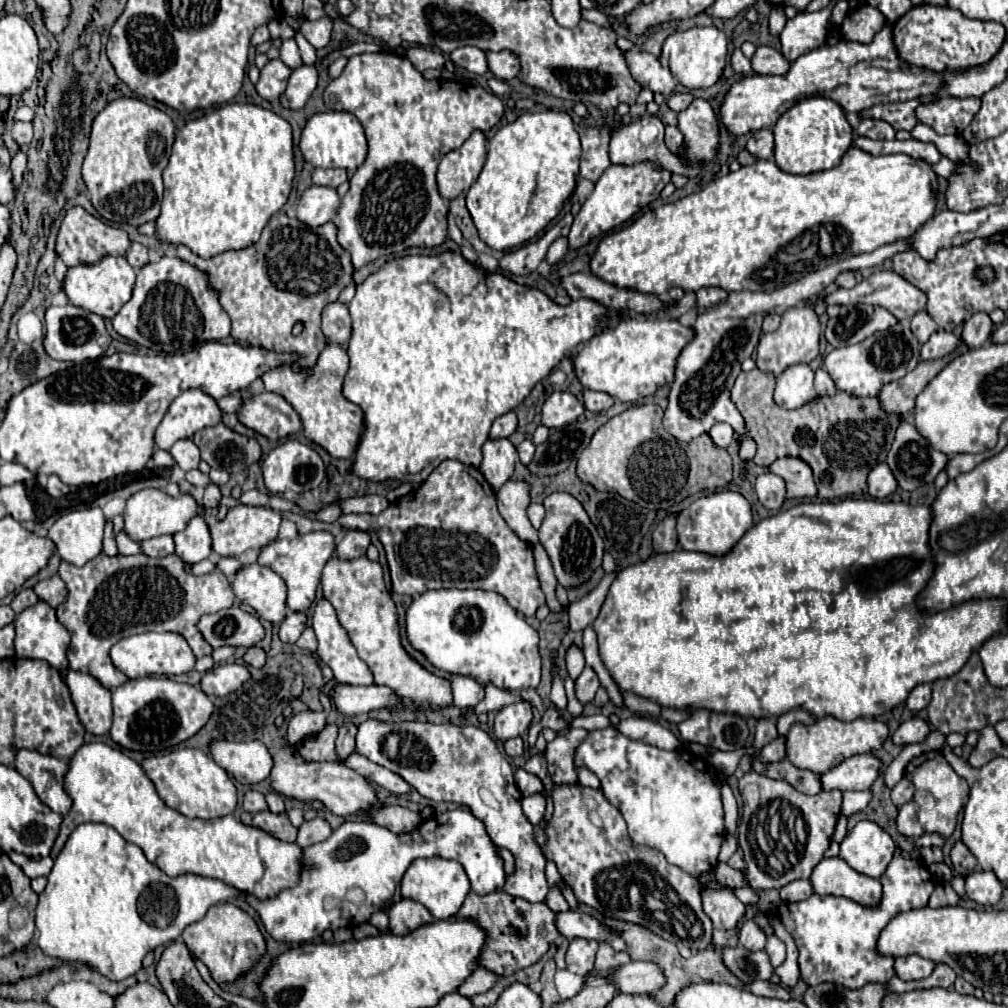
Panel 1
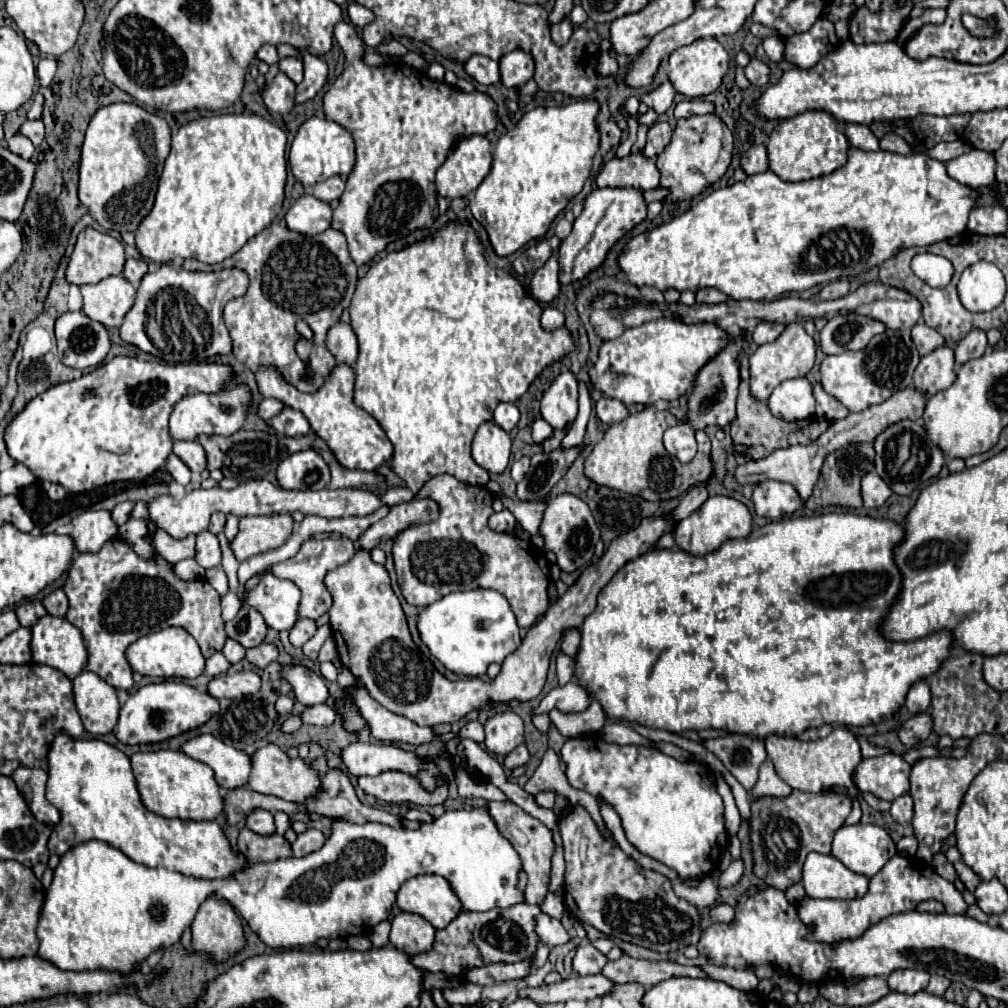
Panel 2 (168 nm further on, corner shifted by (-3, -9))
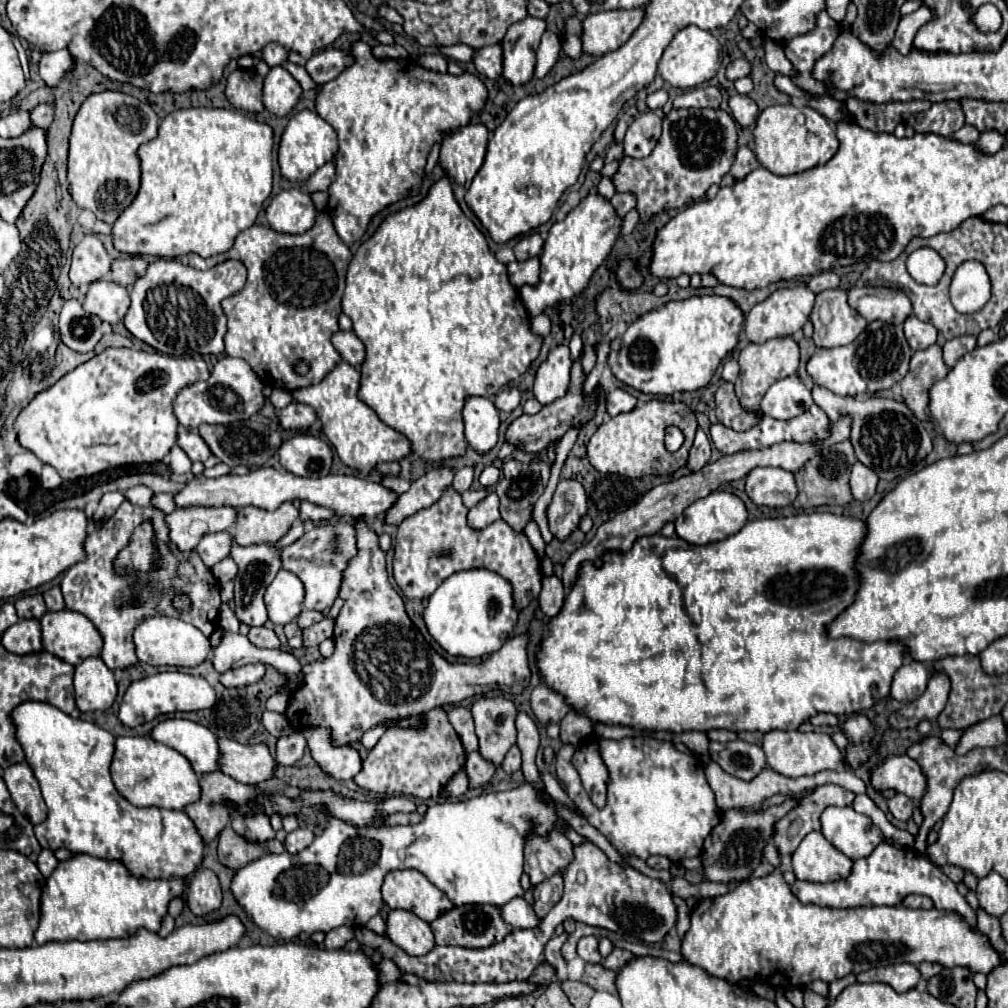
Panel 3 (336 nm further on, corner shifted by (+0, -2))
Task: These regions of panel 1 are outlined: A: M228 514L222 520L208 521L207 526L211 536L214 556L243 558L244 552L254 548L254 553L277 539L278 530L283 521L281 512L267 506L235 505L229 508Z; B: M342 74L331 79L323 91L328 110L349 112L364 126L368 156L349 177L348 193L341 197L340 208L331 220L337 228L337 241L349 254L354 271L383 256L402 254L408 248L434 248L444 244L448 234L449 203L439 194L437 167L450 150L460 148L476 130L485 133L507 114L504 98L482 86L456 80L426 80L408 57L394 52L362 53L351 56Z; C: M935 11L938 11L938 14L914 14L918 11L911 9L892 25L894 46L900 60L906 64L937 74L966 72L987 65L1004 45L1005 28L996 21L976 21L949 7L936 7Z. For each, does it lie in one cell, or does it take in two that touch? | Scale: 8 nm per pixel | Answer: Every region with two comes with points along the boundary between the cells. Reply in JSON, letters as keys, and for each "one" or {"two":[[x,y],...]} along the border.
{"A":"one","B":"one","C":"one"}

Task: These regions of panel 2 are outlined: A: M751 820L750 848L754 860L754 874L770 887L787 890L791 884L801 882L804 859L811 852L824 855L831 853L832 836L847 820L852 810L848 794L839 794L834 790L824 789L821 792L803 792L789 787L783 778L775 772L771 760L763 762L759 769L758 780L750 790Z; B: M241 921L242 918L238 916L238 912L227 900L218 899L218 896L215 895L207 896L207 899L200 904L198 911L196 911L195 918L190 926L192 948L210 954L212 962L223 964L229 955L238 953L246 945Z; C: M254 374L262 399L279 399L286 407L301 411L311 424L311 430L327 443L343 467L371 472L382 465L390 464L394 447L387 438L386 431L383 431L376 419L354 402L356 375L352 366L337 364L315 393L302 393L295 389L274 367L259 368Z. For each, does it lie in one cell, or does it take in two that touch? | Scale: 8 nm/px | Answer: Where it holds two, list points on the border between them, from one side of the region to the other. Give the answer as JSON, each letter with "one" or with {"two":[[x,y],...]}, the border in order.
{"A":{"two":[[793,791],[786,796],[763,796],[751,800]]},"B":"one","C":"one"}

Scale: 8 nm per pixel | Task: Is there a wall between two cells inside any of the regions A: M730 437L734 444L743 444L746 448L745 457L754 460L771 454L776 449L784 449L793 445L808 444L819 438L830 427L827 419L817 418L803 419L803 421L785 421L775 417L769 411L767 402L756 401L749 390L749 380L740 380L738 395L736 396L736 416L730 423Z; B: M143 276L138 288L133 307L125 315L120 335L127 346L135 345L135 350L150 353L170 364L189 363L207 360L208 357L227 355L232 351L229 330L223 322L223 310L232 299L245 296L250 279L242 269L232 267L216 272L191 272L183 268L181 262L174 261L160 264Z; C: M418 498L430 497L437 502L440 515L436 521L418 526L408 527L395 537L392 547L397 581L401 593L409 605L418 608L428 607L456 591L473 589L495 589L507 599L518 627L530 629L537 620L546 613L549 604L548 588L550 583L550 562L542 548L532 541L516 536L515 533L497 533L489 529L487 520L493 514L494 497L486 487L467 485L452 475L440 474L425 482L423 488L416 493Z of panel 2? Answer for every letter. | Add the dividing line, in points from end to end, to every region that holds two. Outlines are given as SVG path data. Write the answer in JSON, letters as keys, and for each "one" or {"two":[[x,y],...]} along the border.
{"A":"one","B":"one","C":"one"}

